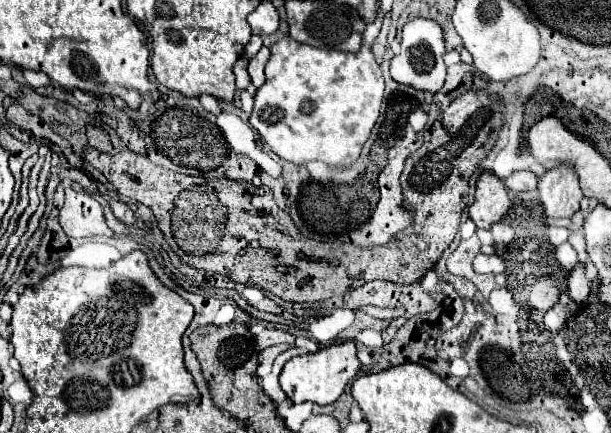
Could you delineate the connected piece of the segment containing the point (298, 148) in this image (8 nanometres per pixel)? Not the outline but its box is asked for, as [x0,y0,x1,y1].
[250,18,384,166]

